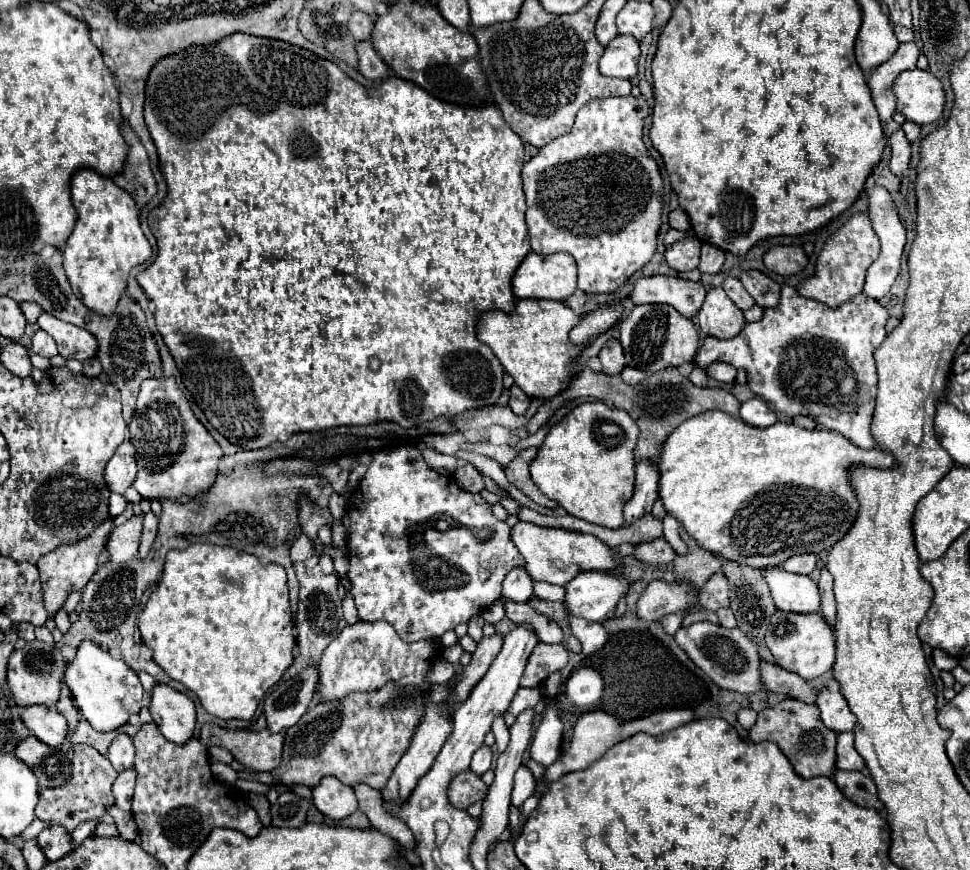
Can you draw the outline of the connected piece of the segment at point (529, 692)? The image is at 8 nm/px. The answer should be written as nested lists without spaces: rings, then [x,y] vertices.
[[[520,687],[516,697],[512,699],[510,703],[510,709],[506,709],[506,713],[510,715],[518,715],[520,711],[528,709],[528,707],[534,707],[542,697],[542,691],[536,687],[536,689],[528,689],[528,687]]]

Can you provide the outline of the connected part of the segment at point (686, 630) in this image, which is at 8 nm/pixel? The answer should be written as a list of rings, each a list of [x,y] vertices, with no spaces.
[[[704,621],[704,623],[694,623],[690,627],[680,627],[674,639],[678,641],[678,645],[682,645],[686,655],[694,661],[694,665],[698,665],[716,685],[744,695],[764,689],[758,675],[758,661],[760,661],[758,649],[740,629],[724,629],[720,625]]]

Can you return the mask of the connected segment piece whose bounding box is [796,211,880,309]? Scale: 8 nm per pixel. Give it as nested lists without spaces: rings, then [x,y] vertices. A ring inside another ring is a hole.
[[[868,211],[854,213],[836,233],[832,233],[828,237],[822,253],[818,255],[814,275],[800,281],[796,291],[798,291],[798,295],[802,295],[806,299],[824,303],[826,307],[832,307],[832,309],[840,307],[842,303],[852,301],[858,293],[862,293],[866,271],[876,261],[878,255],[880,255],[880,239],[870,225]]]

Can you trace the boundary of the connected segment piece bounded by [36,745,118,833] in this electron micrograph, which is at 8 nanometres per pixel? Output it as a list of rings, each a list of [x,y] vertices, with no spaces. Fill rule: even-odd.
[[[74,745],[70,757],[72,773],[62,787],[48,787],[40,793],[40,801],[36,805],[36,817],[48,825],[62,825],[68,833],[72,833],[80,823],[100,819],[114,803],[112,783],[118,777],[118,771],[110,765],[110,761],[100,755],[90,745]]]

